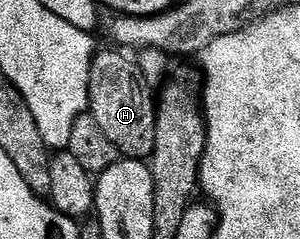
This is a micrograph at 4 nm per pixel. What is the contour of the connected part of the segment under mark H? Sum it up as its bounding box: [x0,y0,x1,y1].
[88,49,157,161]

